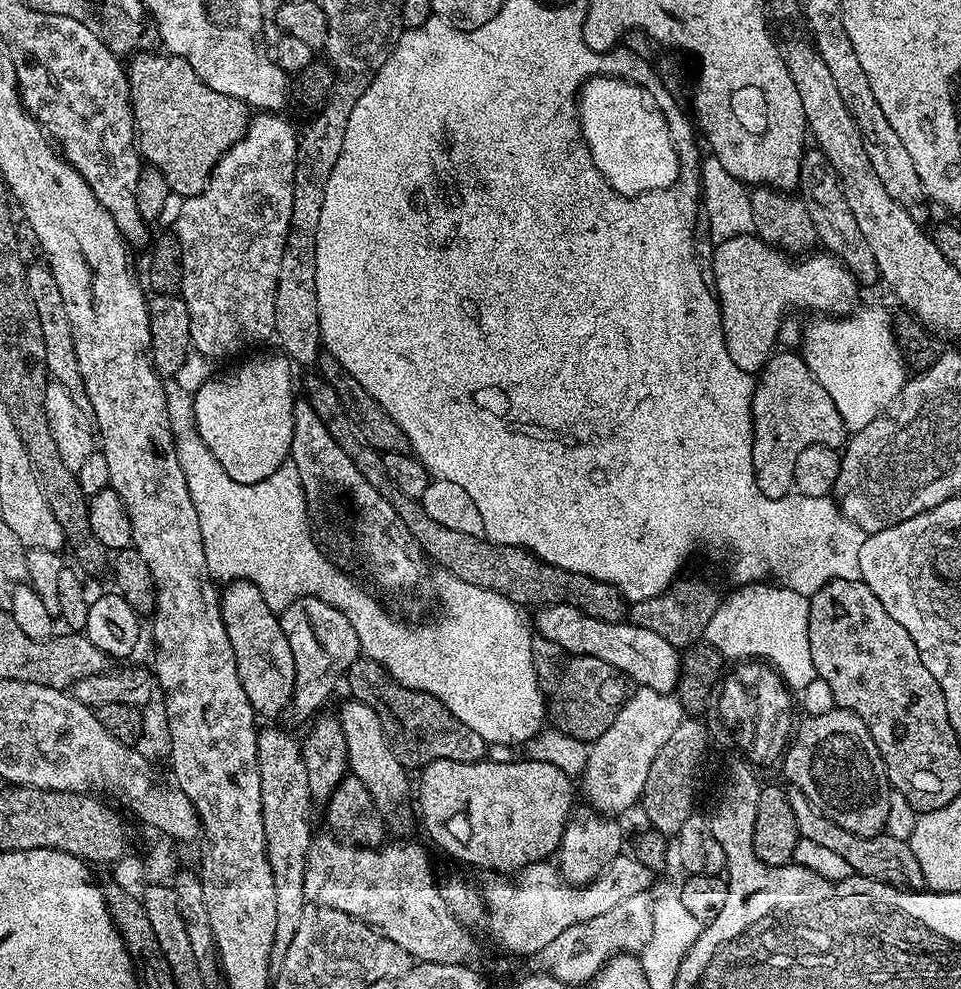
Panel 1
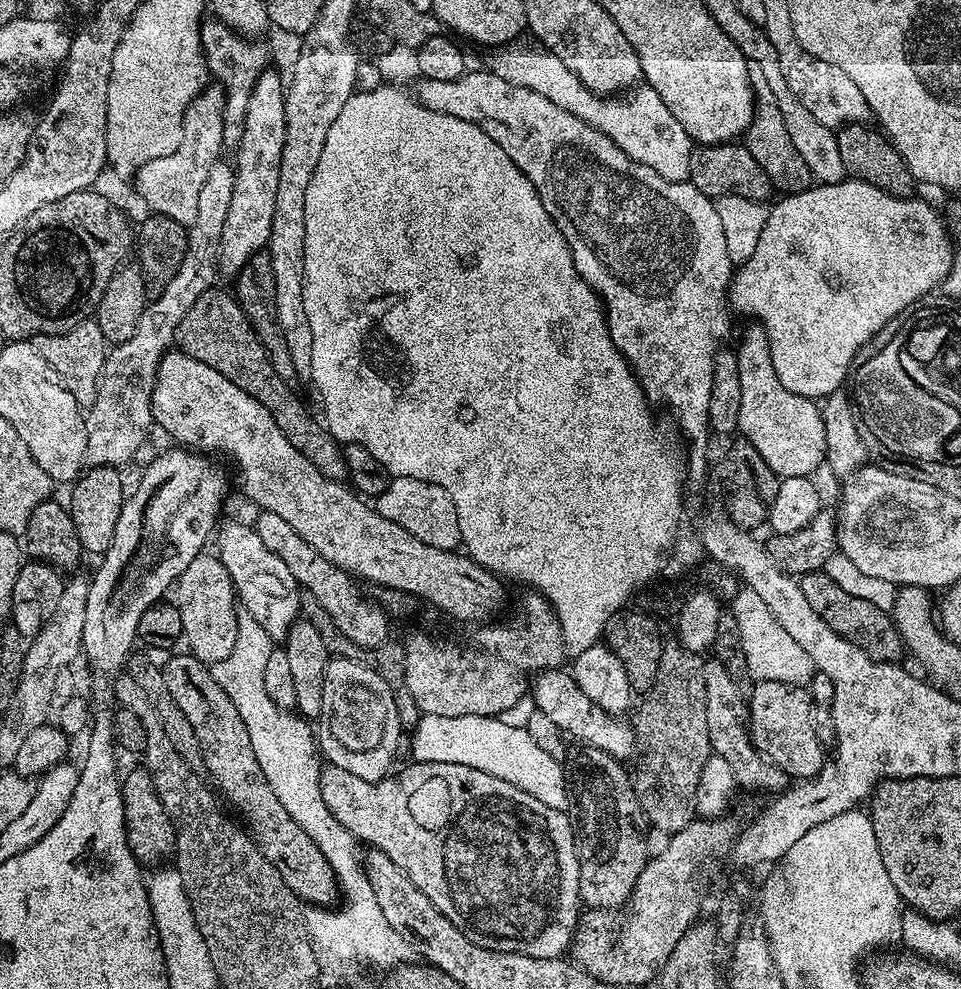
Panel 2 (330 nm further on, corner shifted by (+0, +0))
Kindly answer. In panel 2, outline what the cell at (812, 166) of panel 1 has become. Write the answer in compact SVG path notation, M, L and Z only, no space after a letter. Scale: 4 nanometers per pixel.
M748 62L748 77L752 83L752 94L756 97L756 109L750 126L743 134L742 143L750 150L750 154L754 154L758 166L766 170L773 189L784 194L805 192L811 187L813 176L790 139L789 131L786 130L786 120L782 118L782 110L778 110L778 101L774 99L774 94L770 91L770 82L766 82L766 77L762 75L762 66L758 66L758 62Z

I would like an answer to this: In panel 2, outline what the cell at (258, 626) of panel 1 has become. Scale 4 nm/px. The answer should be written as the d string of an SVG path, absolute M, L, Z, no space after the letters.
M412 762L409 768L400 773L389 774L382 780L366 782L366 778L358 778L358 774L350 774L350 770L342 770L342 766L325 763L320 769L320 789L322 802L350 830L357 841L364 840L373 849L379 850L394 862L434 902L434 906L458 930L462 930L474 943L490 949L492 952L517 952L534 958L550 958L555 960L563 957L569 951L569 945L575 934L582 911L580 899L580 857L576 854L576 834L574 825L561 809L546 806L546 802L538 802L538 798L530 798L526 790L518 790L518 786L510 786L510 782L502 782L502 778L494 778L494 774L486 774L486 770L474 770L474 766L462 766L454 762Z

